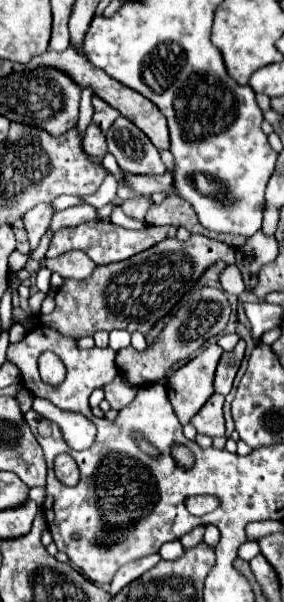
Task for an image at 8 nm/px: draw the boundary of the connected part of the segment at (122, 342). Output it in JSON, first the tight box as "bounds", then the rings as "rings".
{"bounds":[110,330,130,350],"rings":[[[112,330],[110,332],[110,346],[114,350],[130,346],[130,332],[128,330]]]}

